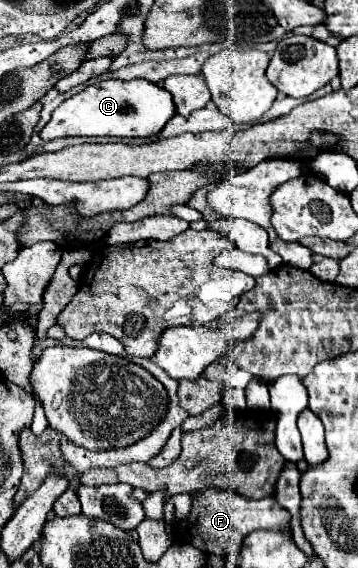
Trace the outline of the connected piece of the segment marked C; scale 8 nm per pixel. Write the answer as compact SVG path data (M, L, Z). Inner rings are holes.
M107 79L85 87L81 93L65 99L51 115L49 123L41 129L39 137L51 141L69 135L113 135L113 137L151 137L157 135L163 125L175 115L173 97L167 89L145 81L117 81Z

